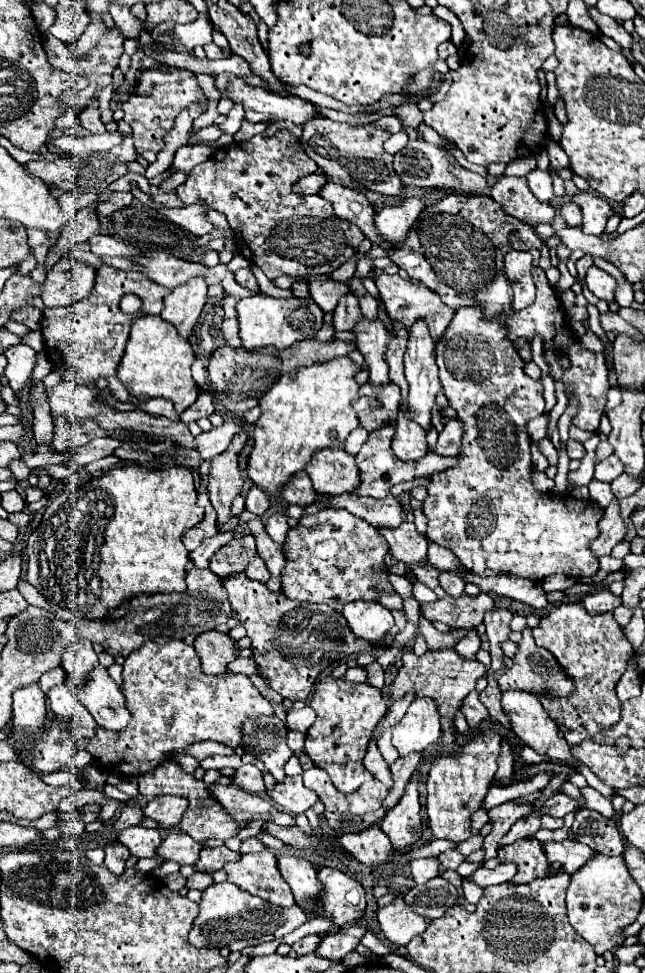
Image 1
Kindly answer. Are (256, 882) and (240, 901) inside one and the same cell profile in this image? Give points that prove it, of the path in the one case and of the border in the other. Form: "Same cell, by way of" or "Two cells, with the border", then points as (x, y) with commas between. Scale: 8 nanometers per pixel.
Two cells, with the border (228, 881), (237, 885), (241, 890), (271, 902), (275, 906), (291, 907), (296, 905)

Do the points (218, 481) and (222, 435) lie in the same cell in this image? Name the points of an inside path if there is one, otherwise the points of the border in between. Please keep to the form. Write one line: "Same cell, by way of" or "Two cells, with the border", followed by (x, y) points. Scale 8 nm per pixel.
Two cells, with the border (211, 459), (221, 454), (221, 452), (224, 452), (230, 446), (230, 443), (233, 441), (234, 435), (237, 435), (238, 431), (242, 430)

